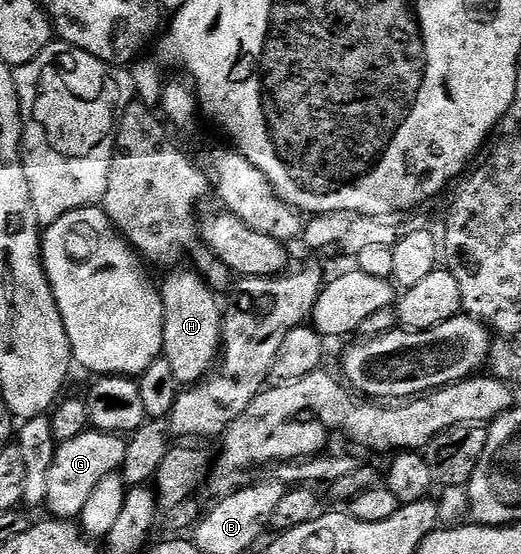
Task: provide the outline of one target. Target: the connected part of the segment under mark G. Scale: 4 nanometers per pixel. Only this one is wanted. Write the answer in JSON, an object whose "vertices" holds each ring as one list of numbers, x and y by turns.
{"vertices":[[87,430,70,440,60,441,55,450,51,470,47,474,47,494,44,507,50,508,58,520,76,521,83,505,91,499,95,486,103,478,114,475,120,469,123,458,127,458,128,439,116,432]]}

